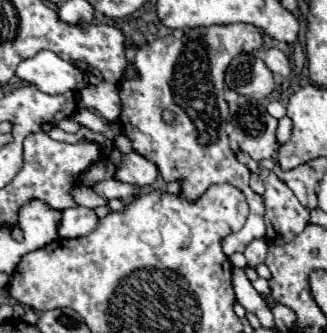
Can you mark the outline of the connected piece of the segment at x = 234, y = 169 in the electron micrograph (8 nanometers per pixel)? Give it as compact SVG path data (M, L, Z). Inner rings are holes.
M236 23L236 25L212 25L212 27L196 27L190 29L186 35L182 37L174 37L174 35L166 35L162 39L156 39L152 43L144 43L136 49L136 59L134 59L134 67L140 73L140 79L132 79L132 71L130 67L126 69L126 75L122 79L122 119L120 125L124 129L124 135L132 141L134 151L142 157L146 157L148 161L152 161L160 175L164 177L166 183L172 181L180 181L180 195L186 201L196 201L206 189L208 185L214 183L230 183L236 189L240 189L246 195L246 201L250 205L250 219L246 221L244 229L230 233L228 237L222 239L222 251L230 257L236 251L244 251L246 245L256 239L256 237L264 237L266 227L264 227L264 201L260 195L256 195L250 187L248 187L248 179L250 179L250 171L248 167L244 167L242 163L236 161L234 151L230 149L228 143L228 135L226 135L226 123L228 123L228 105L224 101L224 73L228 63L238 55L238 53L254 53L256 49L264 47L264 31L254 27L254 25L246 25L246 23ZM162 109L170 109L176 115L176 125L164 125L162 121Z

